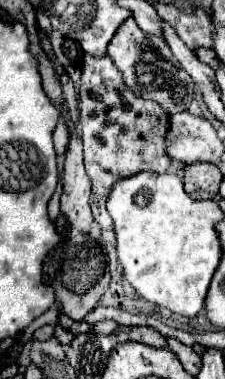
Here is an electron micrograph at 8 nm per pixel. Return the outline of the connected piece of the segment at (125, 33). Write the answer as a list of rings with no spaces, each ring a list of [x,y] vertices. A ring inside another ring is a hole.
[[[128,18],[124,26],[114,34],[112,42],[108,44],[108,56],[112,58],[114,66],[122,72],[124,84],[140,98],[158,102],[168,114],[186,112],[190,102],[194,100],[194,80],[188,72],[176,62],[170,46],[164,38],[156,38],[154,34],[144,34],[134,18]]]

